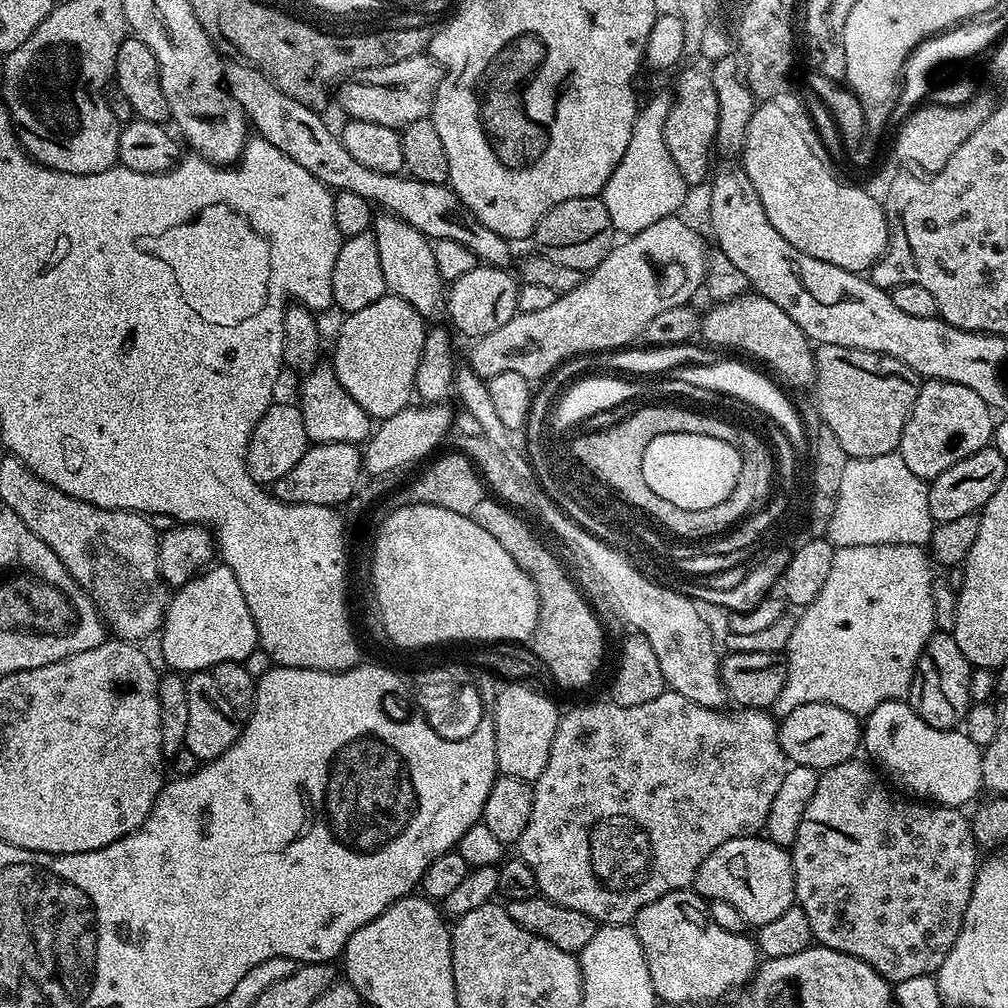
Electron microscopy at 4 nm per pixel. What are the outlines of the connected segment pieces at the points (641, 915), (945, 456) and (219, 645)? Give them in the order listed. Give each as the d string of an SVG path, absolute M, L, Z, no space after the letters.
M681 890L662 894L662 898L638 910L634 921L636 937L642 942L650 982L663 1003L664 1000L668 1004L723 1001L733 990L747 985L758 967L758 949L753 937L722 930L712 920L708 906L709 901L694 890Z
M925 379L920 385L910 418L902 430L898 454L920 480L931 482L938 474L942 474L942 470L950 470L954 462L962 462L962 458L970 458L970 454L993 443L992 416L993 409L982 402L982 398L978 398L970 386Z
M223 562L201 571L193 580L175 589L159 636L167 667L181 674L206 672L218 666L218 662L247 661L247 656L258 652L260 643L256 620L250 614L250 606L246 606L242 586L238 586L238 578L234 578Z

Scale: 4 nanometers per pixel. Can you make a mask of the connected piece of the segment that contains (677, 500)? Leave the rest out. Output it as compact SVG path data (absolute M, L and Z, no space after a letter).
M700 433L661 434L646 446L642 475L661 498L687 510L717 506L735 488L741 462L739 447Z

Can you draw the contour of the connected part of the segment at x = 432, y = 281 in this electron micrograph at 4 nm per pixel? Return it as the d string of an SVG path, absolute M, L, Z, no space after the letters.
M380 214L373 219L372 237L378 242L378 256L385 291L402 298L418 310L420 316L430 318L444 304L444 281L435 265L432 245L410 222L391 214Z

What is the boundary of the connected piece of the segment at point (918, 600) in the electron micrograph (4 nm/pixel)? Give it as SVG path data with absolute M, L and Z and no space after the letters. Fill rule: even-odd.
M875 544L874 546L837 548L826 583L822 585L822 590L818 590L818 598L814 598L814 602L810 602L807 608L799 613L794 626L794 634L790 634L790 642L786 649L784 685L774 705L775 715L783 718L786 714L790 714L790 710L795 710L798 706L806 706L806 702L826 702L842 706L842 710L850 710L850 714L863 718L874 710L874 706L878 706L882 702L904 700L912 689L912 679L916 673L922 650L928 639L937 631L934 597L931 594L934 577L932 568L934 569L934 564L929 553L918 544Z

